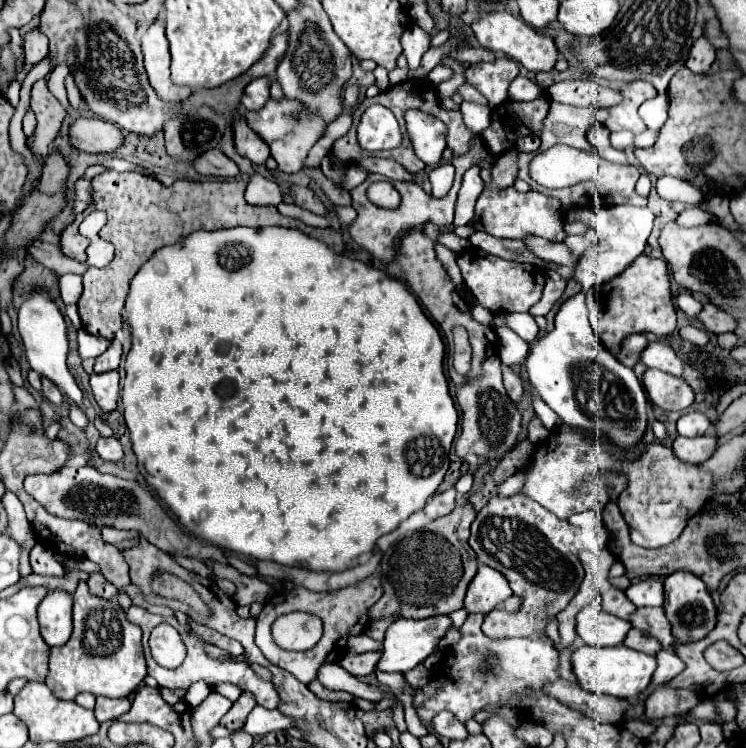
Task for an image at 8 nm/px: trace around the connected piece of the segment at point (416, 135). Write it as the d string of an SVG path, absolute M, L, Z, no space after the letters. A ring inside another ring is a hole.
M408 109L404 113L404 121L412 121L412 125L406 125L406 133L412 141L416 157L420 157L420 161L426 163L426 167L438 165L446 147L444 123L420 109Z

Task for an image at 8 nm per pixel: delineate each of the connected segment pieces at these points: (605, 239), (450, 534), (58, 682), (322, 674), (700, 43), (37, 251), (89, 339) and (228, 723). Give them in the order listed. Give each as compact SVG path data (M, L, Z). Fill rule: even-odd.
M592 205L590 207L578 207L566 213L564 223L583 222L592 227L598 235L598 241L590 247L590 251L580 259L580 263L574 267L572 279L582 283L584 291L590 291L590 287L610 281L612 277L620 275L628 263L632 263L638 255L642 255L646 247L646 237L652 231L654 215L648 207L630 207L630 205Z
M466 503L454 513L432 521L426 531L418 531L412 537L394 545L392 553L382 561L382 597L370 607L368 617L378 621L382 617L398 615L406 619L426 619L434 615L448 615L464 607L464 595L468 583L474 579L478 561L476 553L468 545L470 523L476 511L472 503Z
M86 581L78 583L78 589L74 591L74 633L70 641L62 647L54 647L50 651L50 673L46 677L46 685L52 689L52 693L58 699L72 701L78 693L92 693L92 695L102 695L102 697L128 697L132 695L142 679L146 677L146 659L142 653L142 633L138 625L128 623L126 613L114 603L114 601L104 601L100 597L94 597L88 593Z
M324 663L318 669L318 677L316 677L326 689L330 691L346 691L352 693L354 697L360 699L368 699L368 701L380 701L384 697L384 693L356 677L352 677L348 671L344 671L338 663Z
M700 37L698 41L694 41L694 45L690 49L686 67L696 75L704 75L710 69L710 65L714 63L714 57L716 57L716 53L714 53L712 45L708 45L708 41L704 41L704 37Z
M34 241L28 247L28 255L32 255L44 267L56 271L58 275L66 275L66 273L78 273L78 275L82 275L90 267L90 263L78 263L78 261L66 257L60 251L58 245L50 245L50 243L44 243L44 241Z
M80 329L80 331L78 331L78 345L80 345L80 355L82 355L82 359L88 359L88 357L98 357L98 355L102 355L102 353L108 349L110 341L108 341L108 339L100 339L100 337L90 335L90 333L86 333L84 329Z
M242 693L242 695L232 703L230 711L220 719L220 725L226 727L226 729L230 729L230 731L242 729L244 723L246 723L246 717L248 717L248 713L254 709L254 705L256 705L254 697L252 697L250 693Z

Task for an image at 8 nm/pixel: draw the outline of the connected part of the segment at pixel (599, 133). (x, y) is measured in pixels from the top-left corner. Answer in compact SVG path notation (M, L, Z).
M592 125L588 129L588 141L596 147L596 151L598 151L600 157L604 157L608 161L614 161L614 163L628 163L624 151L618 151L618 149L614 149L610 145L608 135L610 135L610 131L604 125Z

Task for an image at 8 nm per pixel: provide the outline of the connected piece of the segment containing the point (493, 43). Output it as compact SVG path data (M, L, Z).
M496 11L496 13L486 13L482 15L476 23L472 23L472 31L478 39L478 43L484 47L484 49L490 49L494 53L504 53L506 57L518 61L520 65L524 65L528 71L550 71L554 69L554 63L556 63L556 45L552 39L544 37L540 31L528 27L524 21L504 13L504 11Z

